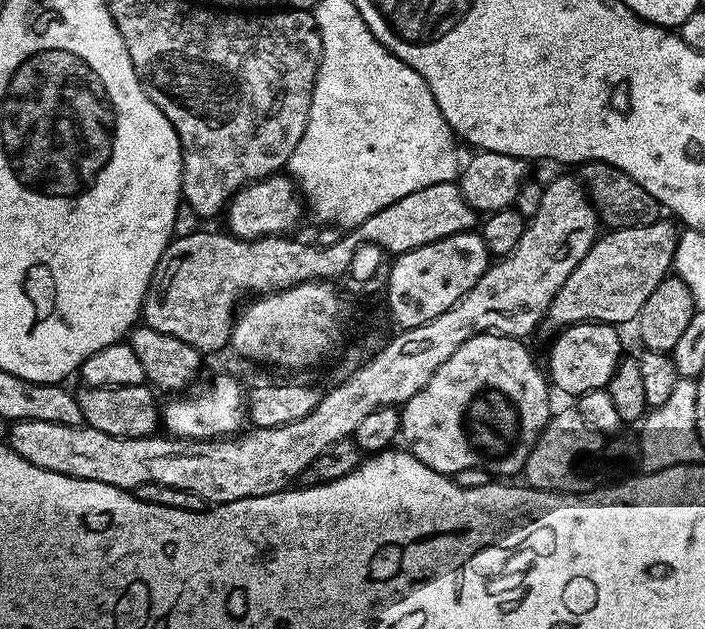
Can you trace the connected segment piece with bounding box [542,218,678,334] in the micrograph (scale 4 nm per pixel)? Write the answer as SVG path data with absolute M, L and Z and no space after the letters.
M661 218L655 224L647 224L646 226L613 228L605 231L592 245L592 249L584 255L582 262L578 262L578 266L574 266L570 278L566 278L566 282L562 282L558 294L554 294L542 321L543 331L559 334L570 324L586 324L589 322L613 326L628 324L631 320L633 323L639 317L646 298L650 298L650 294L654 294L656 287L674 268L678 228L671 219L668 219L669 221L667 219Z

